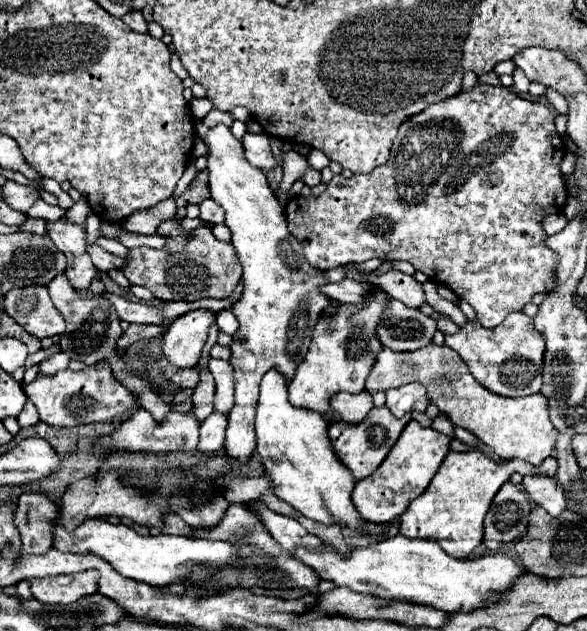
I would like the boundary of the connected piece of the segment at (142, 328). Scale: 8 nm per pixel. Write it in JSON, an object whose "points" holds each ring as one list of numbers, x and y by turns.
{"points":[[130,325,124,335,118,339,118,351,126,351,132,343,140,341,140,339,152,339,162,335,164,329,162,327,152,327,152,325]]}

